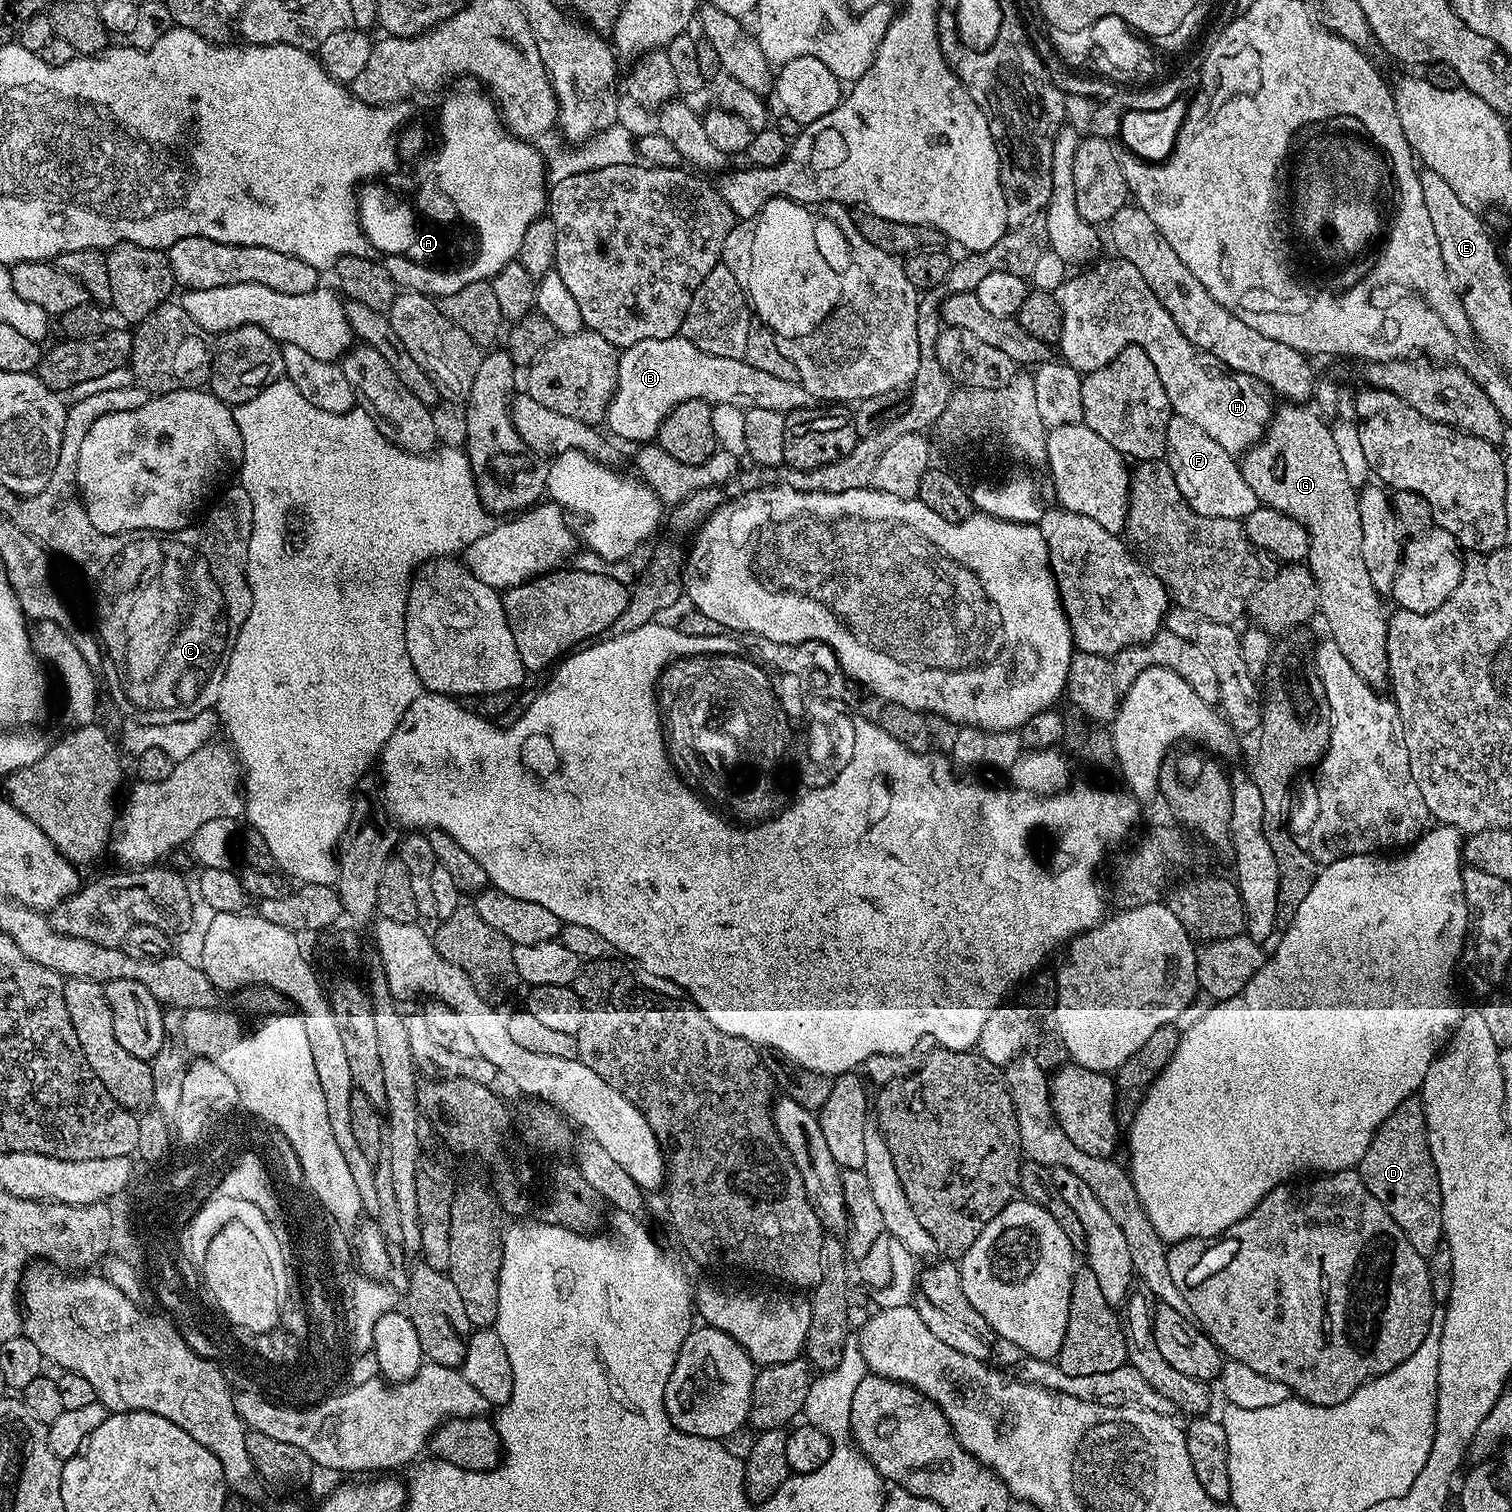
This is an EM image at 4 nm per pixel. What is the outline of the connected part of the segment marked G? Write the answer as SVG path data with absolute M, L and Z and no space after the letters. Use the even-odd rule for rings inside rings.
M1284 402L1281 408L1277 407L1272 414L1272 423L1268 425L1264 431L1264 437L1243 453L1242 459L1239 461L1240 473L1242 478L1246 478L1246 482L1250 486L1250 490L1254 490L1254 494L1260 499L1261 505L1274 510L1282 510L1282 514L1290 514L1290 518L1294 518L1308 532L1310 536L1310 550L1306 567L1312 571L1312 577L1316 583L1318 590L1318 598L1320 599L1319 615L1324 615L1324 624L1328 627L1327 635L1336 643L1338 650L1342 650L1342 655L1346 657L1346 662L1350 662L1350 666L1354 666L1354 670L1358 670L1358 678L1365 680L1369 686L1380 690L1389 683L1388 679L1388 651L1386 650L1386 638L1388 637L1388 618L1389 613L1384 612L1384 604L1381 593L1374 590L1374 582L1370 582L1370 574L1366 571L1366 562L1362 562L1362 514L1360 513L1360 493L1357 488L1350 482L1350 478L1346 475L1346 470L1342 467L1342 457L1338 455L1338 446L1334 442L1334 434L1331 427L1326 423L1323 424L1321 413L1313 410L1311 412L1308 406L1300 402Z

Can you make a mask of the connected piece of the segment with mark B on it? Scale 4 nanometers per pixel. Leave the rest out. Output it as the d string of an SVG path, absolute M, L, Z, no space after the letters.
M677 334L670 338L654 338L646 342L638 342L634 346L623 349L619 353L618 378L616 389L608 403L608 415L606 417L607 431L617 436L620 440L636 440L635 442L655 441L658 430L670 414L674 406L691 400L705 400L710 405L725 404L735 408L758 410L778 410L785 414L807 408L813 403L812 395L809 394L799 382L778 378L774 374L765 374L758 370L758 366L750 366L744 360L734 358L718 358L714 354L706 354L694 346L694 342L685 340Z

